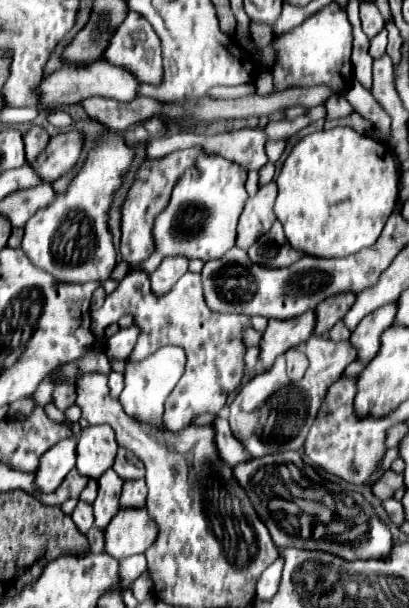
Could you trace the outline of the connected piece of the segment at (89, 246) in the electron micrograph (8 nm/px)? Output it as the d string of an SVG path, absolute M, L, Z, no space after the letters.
M104 132L96 136L84 166L72 178L66 192L58 194L46 208L40 208L26 222L22 250L32 260L32 264L36 264L38 268L44 268L52 276L56 276L56 280L62 280L62 282L90 282L90 280L104 282L110 276L110 272L116 266L116 250L112 242L112 232L108 228L108 212L116 190L122 186L124 174L130 170L132 160L134 160L134 150L124 142L122 134Z

